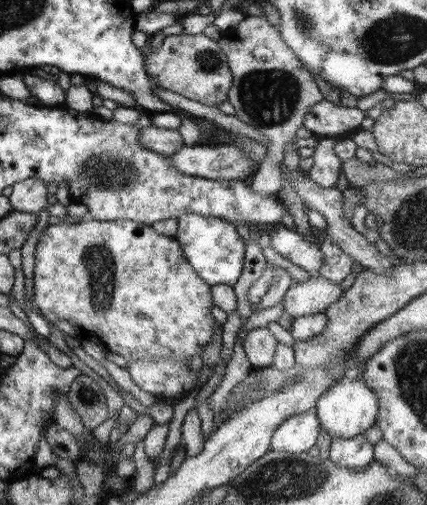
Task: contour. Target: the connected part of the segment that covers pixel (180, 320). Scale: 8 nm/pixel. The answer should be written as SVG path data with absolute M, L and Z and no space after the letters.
M53 220L42 231L40 240L36 247L36 264L34 266L34 301L42 312L42 315L60 329L64 335L69 335L79 341L89 340L123 356L128 363L134 360L145 358L169 358L170 360L188 360L191 358L198 362L204 347L212 340L216 332L216 322L212 315L211 287L204 282L204 279L192 269L189 262L182 258L182 249L179 242L173 237L161 235L151 225L140 224L132 220L114 220L102 222L100 220L79 221L77 224L70 224L64 220Z

